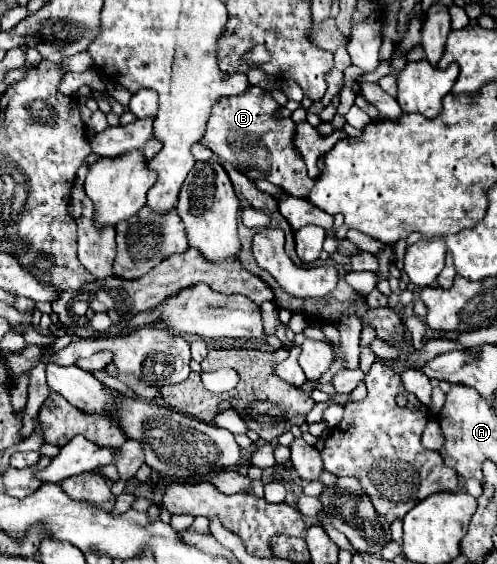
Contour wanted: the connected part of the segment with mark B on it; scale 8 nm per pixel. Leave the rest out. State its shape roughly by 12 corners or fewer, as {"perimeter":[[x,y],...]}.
{"perimeter":[[250,86],[218,100],[200,144],[298,198],[312,188],[290,118]]}

